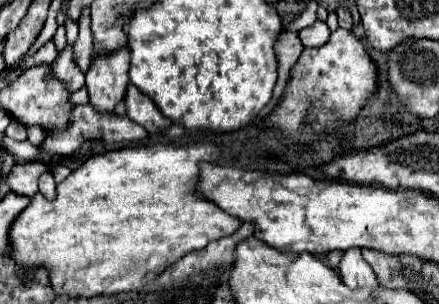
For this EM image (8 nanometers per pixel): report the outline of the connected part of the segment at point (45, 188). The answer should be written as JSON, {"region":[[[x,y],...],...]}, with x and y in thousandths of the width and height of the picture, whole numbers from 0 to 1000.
{"region":[[[105,563],[105,569],[96,569],[91,576],[91,589],[87,589],[87,622],[91,622],[91,635],[105,648],[105,655],[123,655],[123,641],[128,641],[128,595],[123,595],[123,582],[118,582],[118,569],[114,563]]]}

